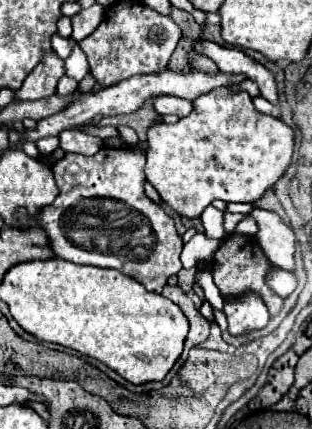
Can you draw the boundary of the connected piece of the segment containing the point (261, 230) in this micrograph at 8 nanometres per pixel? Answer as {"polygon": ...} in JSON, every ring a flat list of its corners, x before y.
{"polygon":[[254,207,254,211,242,215,224,217,224,229,234,231,236,223,242,219,254,219,258,225,258,233,254,235,258,245,262,247,264,255,278,267,292,271,294,269,294,249,296,249,296,237,294,231,280,219,278,213,266,211,260,207]]}

